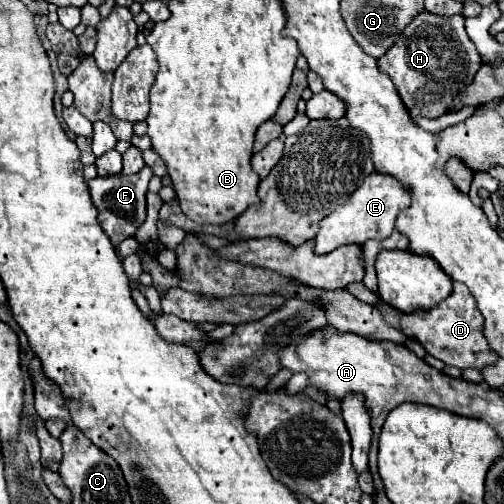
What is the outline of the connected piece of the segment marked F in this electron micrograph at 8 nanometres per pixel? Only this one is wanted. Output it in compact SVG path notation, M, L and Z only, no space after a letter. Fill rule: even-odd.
M146 167L136 173L136 175L110 175L110 177L96 177L92 181L88 181L88 189L90 189L90 197L94 207L98 209L98 223L102 225L104 233L110 237L110 241L114 243L114 247L118 254L118 243L124 241L126 237L134 237L136 229L132 229L134 225L140 227L146 221L146 191L148 191L148 181L152 177L152 171L146 171ZM106 211L110 211L110 223L106 223ZM116 229L116 235L112 235L112 231Z

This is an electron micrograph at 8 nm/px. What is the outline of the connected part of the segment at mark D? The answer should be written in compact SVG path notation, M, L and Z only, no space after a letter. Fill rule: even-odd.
M454 283L450 297L428 311L408 313L402 317L402 331L408 337L414 337L424 345L424 349L446 365L458 369L486 369L490 363L498 361L498 353L490 349L484 337L484 317L476 307L474 297L470 295L464 283Z

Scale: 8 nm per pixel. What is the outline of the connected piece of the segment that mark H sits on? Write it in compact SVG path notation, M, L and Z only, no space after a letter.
M422 11L412 19L412 23L406 25L390 51L378 59L378 65L398 87L410 115L436 119L448 113L454 105L454 97L458 97L462 89L470 85L482 65L482 59L476 45L466 35L462 15L446 17Z

